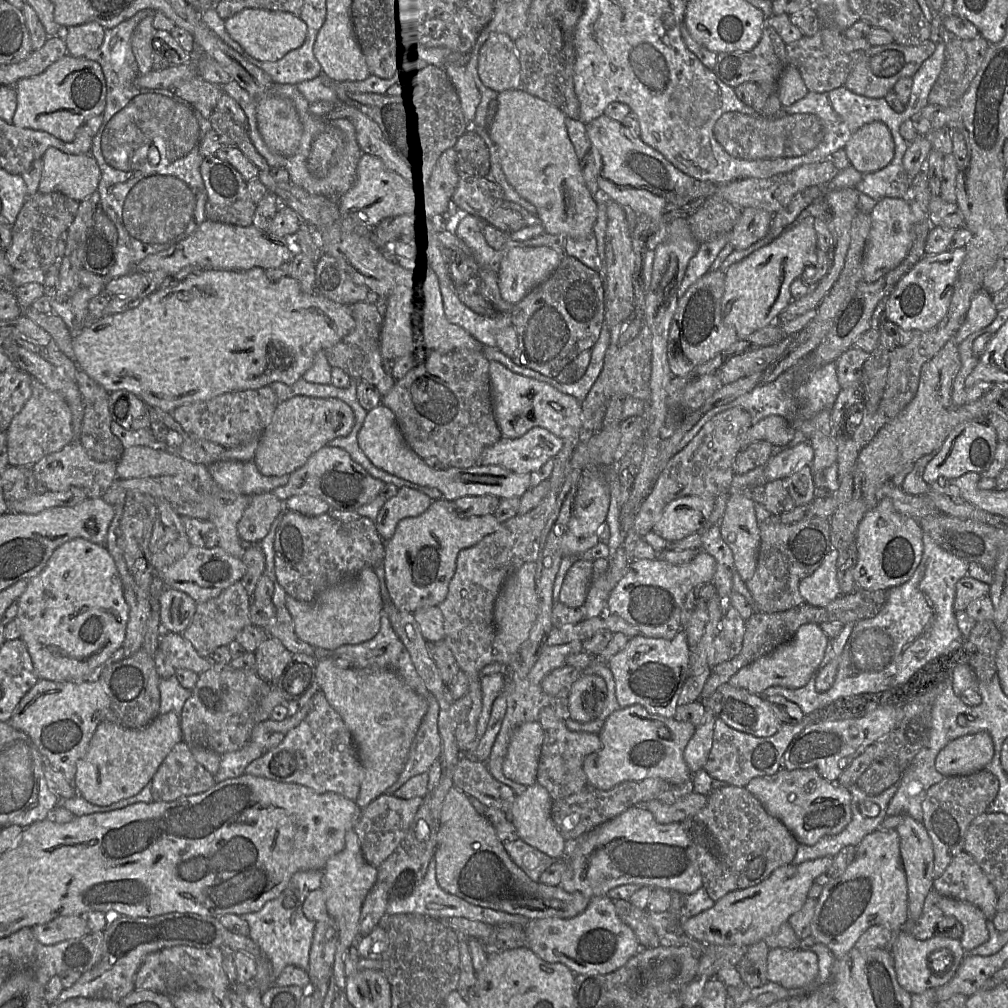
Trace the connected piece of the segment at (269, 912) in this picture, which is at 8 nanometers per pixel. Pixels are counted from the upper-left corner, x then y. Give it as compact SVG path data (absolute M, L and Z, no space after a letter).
M323 870L298 871L292 876L287 888L276 899L268 901L260 911L238 915L248 923L249 937L271 961L274 978L288 965L308 972L316 923L305 917L302 905L310 892L321 888L322 878Z

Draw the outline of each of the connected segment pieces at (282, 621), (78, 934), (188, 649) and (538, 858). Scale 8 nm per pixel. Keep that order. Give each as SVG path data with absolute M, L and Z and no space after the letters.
M285 606L276 608L275 618L266 632L268 636L278 639L292 654L314 655L315 648L296 635L292 617Z
M59 916L48 923L31 927L34 937L43 945L54 945L79 939L91 933L80 916Z
M164 632L158 649L175 669L191 670L198 675L209 670L213 663L210 658L201 657L180 633Z
M520 838L503 844L512 861L533 881L539 881L541 874L555 861Z

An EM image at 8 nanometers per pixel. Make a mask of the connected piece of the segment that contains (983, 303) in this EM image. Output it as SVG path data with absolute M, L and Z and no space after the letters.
M983 288L978 290L972 298L964 322L954 336L956 344L959 345L972 333L990 325L996 318L997 312L992 295Z

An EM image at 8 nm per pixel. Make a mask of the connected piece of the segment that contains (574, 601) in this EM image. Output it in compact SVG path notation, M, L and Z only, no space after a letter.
M578 558L566 573L559 602L570 608L582 608L593 581L593 561Z

